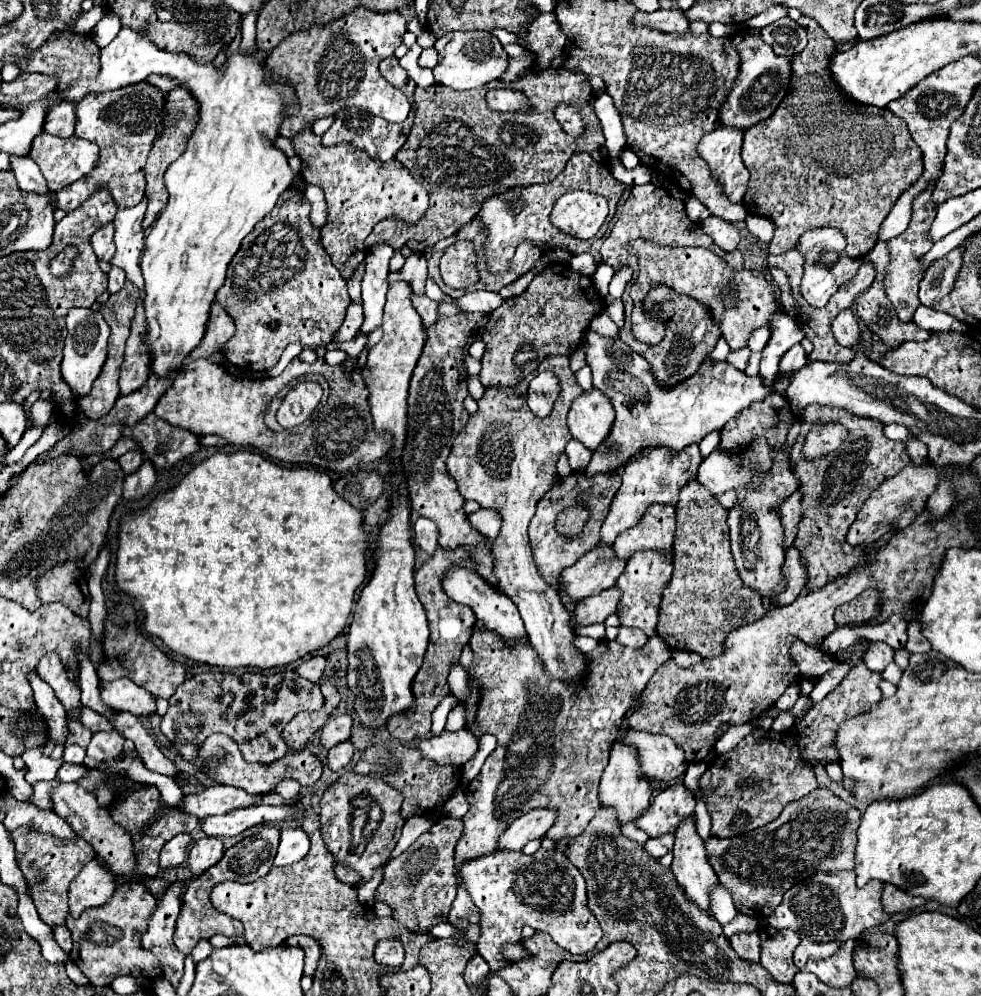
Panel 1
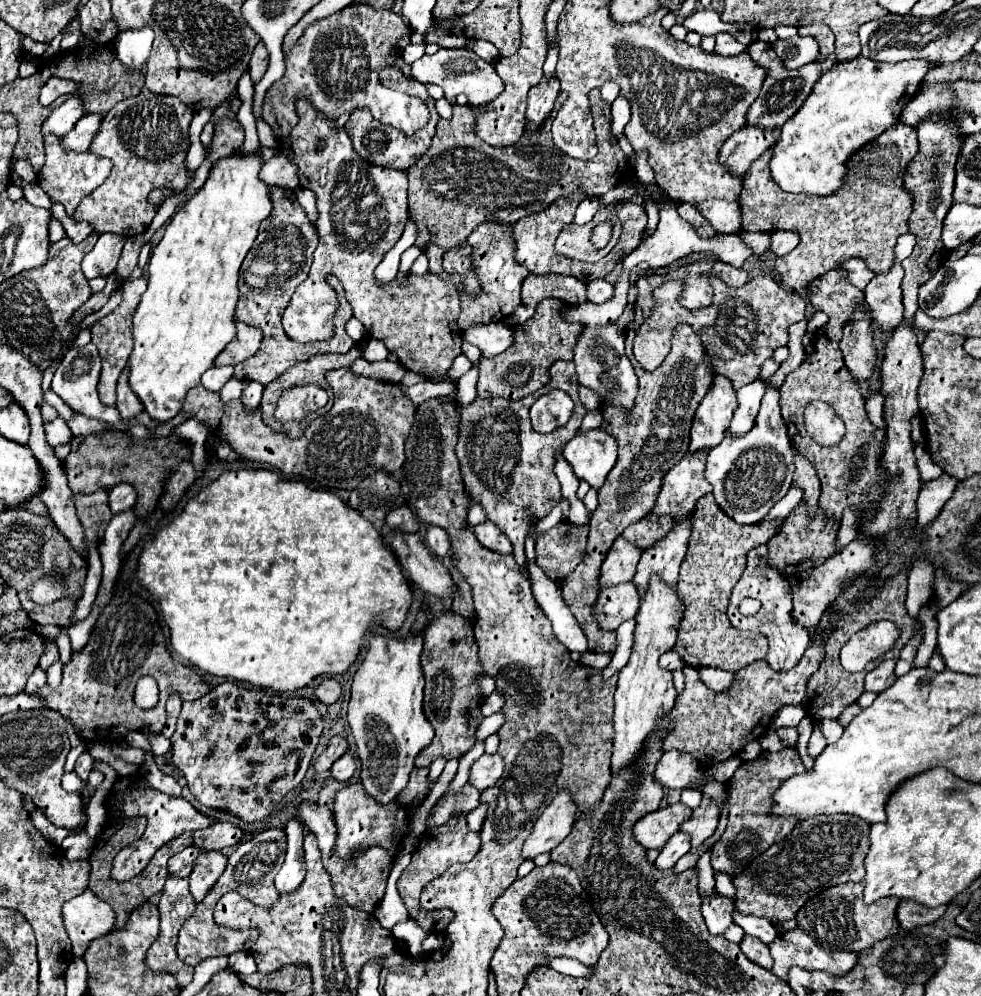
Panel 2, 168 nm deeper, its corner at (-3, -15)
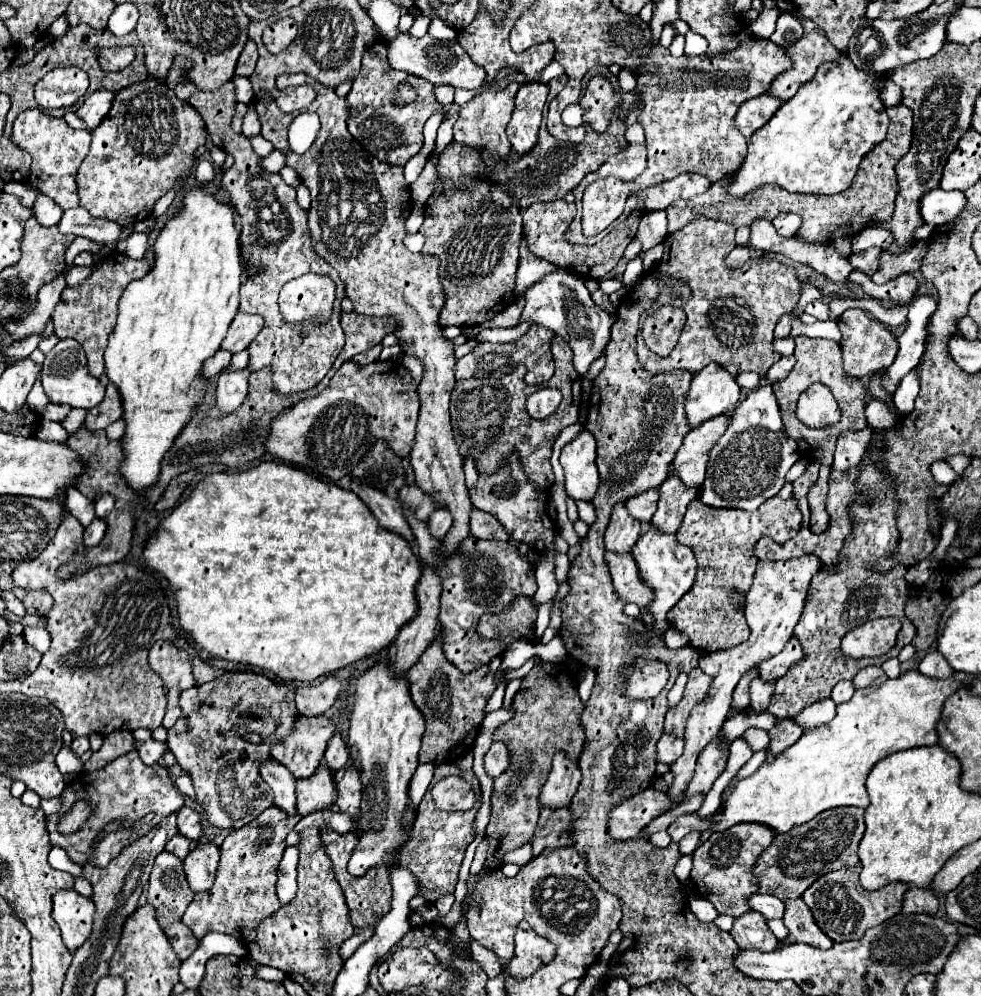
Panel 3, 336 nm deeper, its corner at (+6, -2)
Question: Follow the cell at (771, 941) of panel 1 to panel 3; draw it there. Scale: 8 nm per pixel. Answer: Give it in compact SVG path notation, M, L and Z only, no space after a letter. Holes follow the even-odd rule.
M801 899L787 901L783 923L789 929L789 935L785 939L781 939L777 943L777 947L783 947L785 943L787 945L807 943L807 945L813 945L813 947L819 947L819 949L831 949L833 947L833 941L817 927L809 907Z

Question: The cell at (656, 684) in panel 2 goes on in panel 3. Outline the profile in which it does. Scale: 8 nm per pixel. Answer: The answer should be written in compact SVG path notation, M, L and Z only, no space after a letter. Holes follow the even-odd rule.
M647 531L647 533L643 533L643 535L639 537L639 541L635 543L635 547L631 549L631 555L633 555L633 559L635 559L637 567L639 567L639 577L641 577L641 581L643 581L647 587L653 589L653 599L651 599L651 603L647 605L647 611L653 615L653 625L647 627L647 625L643 623L643 627L645 627L645 631L647 631L647 633L643 633L643 639L645 639L645 645L647 645L647 641L665 637L665 631L669 629L667 613L669 613L671 607L675 607L677 601L691 589L691 585L693 585L693 581L695 581L697 563L695 563L695 557L693 557L691 549L685 547L685 545L681 545L681 543L675 539L675 535L663 535L663 533L659 533L659 531Z

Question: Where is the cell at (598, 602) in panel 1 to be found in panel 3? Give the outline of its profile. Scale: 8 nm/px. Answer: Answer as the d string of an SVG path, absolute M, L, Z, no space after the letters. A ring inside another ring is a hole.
M605 553L605 561L609 565L615 593L623 603L635 603L639 607L645 607L651 601L651 591L639 583L639 571L635 567L635 559L631 559L631 553L615 555Z

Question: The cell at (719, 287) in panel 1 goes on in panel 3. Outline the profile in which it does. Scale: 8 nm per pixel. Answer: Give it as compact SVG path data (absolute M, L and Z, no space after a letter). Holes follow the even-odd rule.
M697 217L687 227L665 237L665 253L659 263L659 273L679 277L689 283L693 297L689 301L679 301L673 299L669 291L661 291L655 303L681 305L681 309L687 313L687 323L683 327L681 339L669 357L661 357L645 345L641 330L647 314L641 316L636 349L639 363L649 373L671 369L687 369L697 373L705 365L717 363L735 377L743 371L755 371L763 377L767 369L779 361L779 355L773 351L773 329L779 317L797 305L801 283L791 267L771 257L761 257L760 261L749 260L741 269L729 271L723 267L723 257L733 249L733 235L735 227L723 221Z

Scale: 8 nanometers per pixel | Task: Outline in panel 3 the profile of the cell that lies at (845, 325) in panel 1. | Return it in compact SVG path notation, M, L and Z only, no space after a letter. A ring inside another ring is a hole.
M847 309L837 319L837 325L839 325L839 331L843 335L843 339L841 339L843 363L845 363L845 371L849 375L865 377L865 375L871 375L873 371L885 369L893 363L895 353L897 353L897 337L891 335L883 323L869 319L867 313L861 309Z

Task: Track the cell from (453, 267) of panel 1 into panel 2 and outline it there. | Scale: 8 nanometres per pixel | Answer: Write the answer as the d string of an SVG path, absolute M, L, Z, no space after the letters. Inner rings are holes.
M600 90L590 92L590 106L592 106L592 116L594 118L594 130L596 130L596 143L598 154L592 160L576 160L560 152L552 140L551 126L561 108L568 98L565 91L559 93L555 106L542 126L538 134L524 134L516 146L512 148L490 148L486 142L482 142L474 134L474 118L472 118L472 108L470 106L460 106L454 104L454 116L450 120L440 120L436 136L432 138L432 146L428 152L416 162L416 166L408 168L408 206L410 206L410 216L418 224L418 238L416 246L426 250L430 244L442 246L444 252L444 270L448 274L458 274L464 282L464 288L470 292L478 292L478 280L474 276L472 260L470 260L470 250L464 246L464 240L468 234L484 220L498 220L498 222L516 222L532 212L542 212L548 208L552 202L558 198L570 196L574 190L584 190L588 196L602 196L610 188L614 188L622 180L622 160L624 160L624 170L628 172L628 158L622 156L622 148L618 146L616 140L612 140L612 130L610 130L610 104L600 98ZM456 220L456 228L448 228Z

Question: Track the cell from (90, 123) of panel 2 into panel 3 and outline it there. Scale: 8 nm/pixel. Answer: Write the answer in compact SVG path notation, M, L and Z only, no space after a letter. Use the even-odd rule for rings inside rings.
M95 91L77 109L77 117L81 121L85 121L89 131L93 131L99 125L99 121L103 119L103 115L107 115L107 111L111 109L113 95L115 93L111 93L111 91Z

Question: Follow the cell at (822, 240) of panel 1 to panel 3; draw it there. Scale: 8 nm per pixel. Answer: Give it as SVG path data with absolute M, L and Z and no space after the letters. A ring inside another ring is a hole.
M877 247L873 249L867 249L867 251L859 251L859 253L851 253L849 255L849 263L853 265L853 269L859 269L867 275L873 275L877 271L877 257L879 257L879 251Z

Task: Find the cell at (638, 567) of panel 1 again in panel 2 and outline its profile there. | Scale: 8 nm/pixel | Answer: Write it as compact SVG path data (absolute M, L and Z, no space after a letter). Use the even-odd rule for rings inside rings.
M690 516L684 520L674 520L674 526L668 532L668 536L660 538L660 542L656 542L652 548L642 552L634 576L634 584L638 586L640 592L646 590L652 574L658 574L670 586L678 582L678 570L688 548L690 532L692 532Z

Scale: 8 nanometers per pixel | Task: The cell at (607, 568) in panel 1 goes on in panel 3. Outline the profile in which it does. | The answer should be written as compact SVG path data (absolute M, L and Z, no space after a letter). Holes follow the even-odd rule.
M621 503L611 513L611 521L605 531L605 551L629 553L639 537L641 537L641 523L637 519L631 519L625 505Z

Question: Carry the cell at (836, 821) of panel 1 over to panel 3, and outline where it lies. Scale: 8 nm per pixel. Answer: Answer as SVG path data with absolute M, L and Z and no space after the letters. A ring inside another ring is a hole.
M835 807L815 815L809 823L795 825L787 833L779 833L777 839L759 855L757 863L751 869L753 877L757 879L759 893L775 895L781 901L799 899L803 891L819 879L819 875L857 865L857 847L863 831L865 825L861 807Z

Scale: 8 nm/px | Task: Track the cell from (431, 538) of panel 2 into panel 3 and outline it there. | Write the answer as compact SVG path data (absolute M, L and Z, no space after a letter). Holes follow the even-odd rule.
M437 509L431 513L431 517L427 519L427 527L429 527L429 533L435 537L435 539L443 539L443 535L449 531L453 519L449 515L449 511L445 509Z

